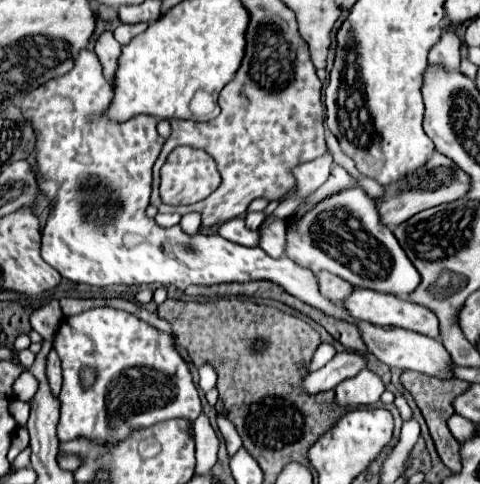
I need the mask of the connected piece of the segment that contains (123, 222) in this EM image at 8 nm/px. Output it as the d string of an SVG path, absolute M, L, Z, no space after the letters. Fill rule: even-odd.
M83 49L79 57L75 59L75 67L45 85L33 89L33 93L27 93L21 111L23 117L33 121L33 131L37 133L37 181L39 191L49 199L51 211L47 217L47 225L43 229L43 245L41 245L41 257L57 269L65 279L73 283L87 283L95 287L107 287L107 285L143 285L143 283L157 283L157 285L175 285L179 291L187 289L189 285L217 285L217 283L247 283L247 281L273 281L281 285L287 293L301 299L303 303L321 309L323 313L353 321L363 335L363 341L367 343L369 351L385 365L397 367L397 369L413 369L429 377L437 379L451 379L451 355L445 351L439 339L431 339L427 335L407 331L407 329L391 329L385 331L381 327L375 327L371 323L361 323L345 313L341 305L335 305L331 301L325 301L321 293L317 291L317 279L315 275L297 265L289 257L273 259L259 247L243 247L237 243L231 243L223 239L221 235L187 235L177 225L177 229L163 229L153 219L145 215L145 209L149 207L151 197L151 167L157 159L157 153L161 151L161 145L165 143L163 137L157 133L157 121L153 117L135 117L133 121L127 121L127 125L113 125L105 119L89 121L89 115L103 113L109 107L109 101L113 99L113 87L103 77L103 67L97 59L97 55L89 49ZM101 199L107 203L107 213L101 213L97 205L101 205Z

